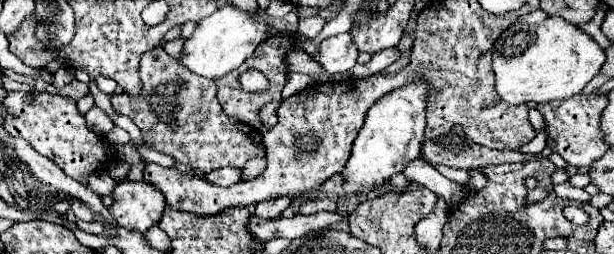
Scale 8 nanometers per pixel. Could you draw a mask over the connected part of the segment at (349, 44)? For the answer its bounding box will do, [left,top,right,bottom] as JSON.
[313,33,359,73]

